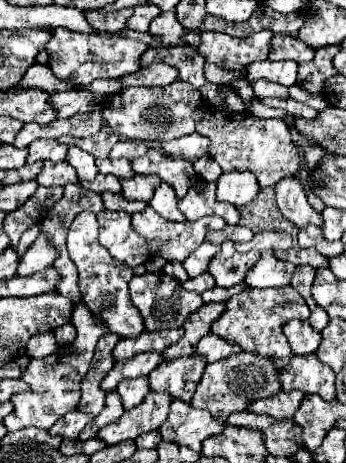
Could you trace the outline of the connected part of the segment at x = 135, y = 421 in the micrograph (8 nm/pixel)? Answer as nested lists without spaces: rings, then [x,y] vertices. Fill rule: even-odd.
[[[151,391],[147,399],[143,399],[137,407],[125,411],[119,421],[103,427],[97,437],[103,439],[107,445],[117,445],[125,439],[135,439],[141,433],[157,431],[169,415],[169,405],[171,395]]]

